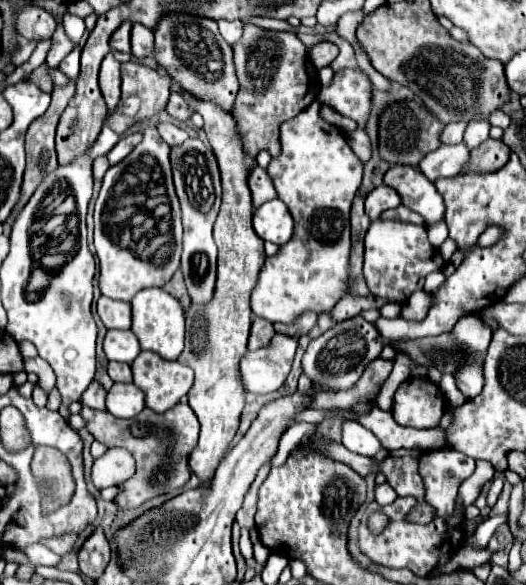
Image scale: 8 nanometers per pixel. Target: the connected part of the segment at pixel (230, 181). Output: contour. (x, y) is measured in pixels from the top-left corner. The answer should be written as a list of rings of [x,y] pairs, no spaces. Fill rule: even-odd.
[[[182,93],[188,103],[192,105],[194,111],[198,111],[204,117],[204,131],[208,137],[208,143],[216,155],[218,167],[220,167],[220,177],[222,177],[222,205],[220,205],[220,213],[216,217],[214,223],[214,241],[218,245],[218,281],[216,281],[216,291],[214,291],[214,299],[210,301],[210,305],[192,305],[188,309],[188,317],[186,317],[186,349],[180,355],[180,363],[192,367],[194,371],[194,385],[188,391],[188,403],[192,407],[192,411],[196,413],[198,421],[200,421],[200,441],[196,445],[196,449],[190,453],[190,469],[192,473],[196,473],[202,479],[202,485],[208,485],[214,469],[218,467],[218,463],[224,459],[224,453],[230,445],[230,441],[234,439],[236,431],[238,431],[238,423],[240,423],[240,413],[244,409],[244,395],[246,391],[242,389],[242,381],[238,377],[238,361],[242,359],[242,355],[246,353],[246,343],[248,343],[248,331],[252,325],[252,309],[250,309],[250,293],[256,285],[260,267],[264,265],[264,241],[254,233],[252,227],[252,197],[250,197],[250,189],[248,189],[248,175],[250,171],[258,165],[254,155],[248,155],[242,147],[236,123],[232,119],[232,115],[222,113],[222,109],[218,109],[216,105],[208,105],[206,101],[194,101],[194,97],[190,97],[188,93]]]

